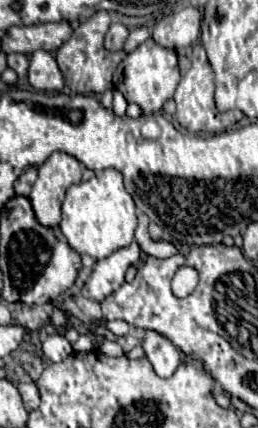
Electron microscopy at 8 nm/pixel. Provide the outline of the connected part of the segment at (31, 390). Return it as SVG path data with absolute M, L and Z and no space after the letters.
M31 382L31 384L19 384L19 394L23 398L23 406L27 408L27 412L35 410L39 406L39 392L37 392L37 386Z

